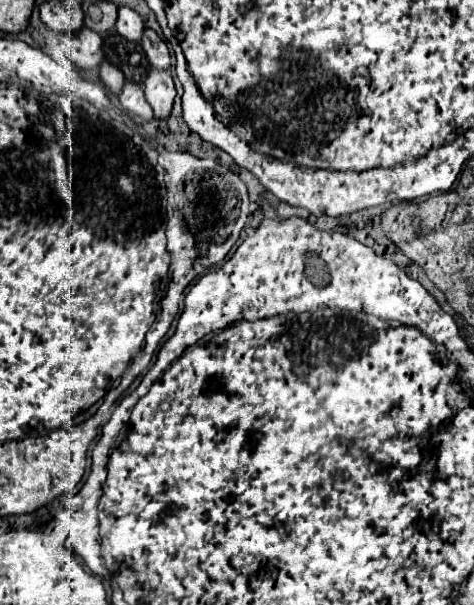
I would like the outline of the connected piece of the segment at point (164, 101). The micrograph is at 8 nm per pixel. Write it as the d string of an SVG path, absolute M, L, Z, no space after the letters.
M151 67L145 79L145 97L155 111L155 117L167 119L171 115L175 99L175 85L171 79L171 71L157 71Z

